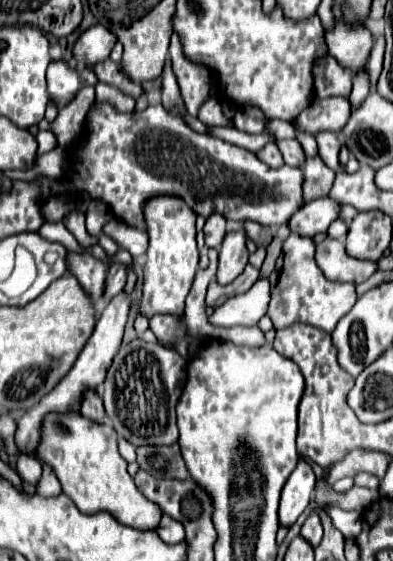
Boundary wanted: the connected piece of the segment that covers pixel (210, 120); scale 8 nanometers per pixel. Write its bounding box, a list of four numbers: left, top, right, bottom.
[199,97,229,127]

